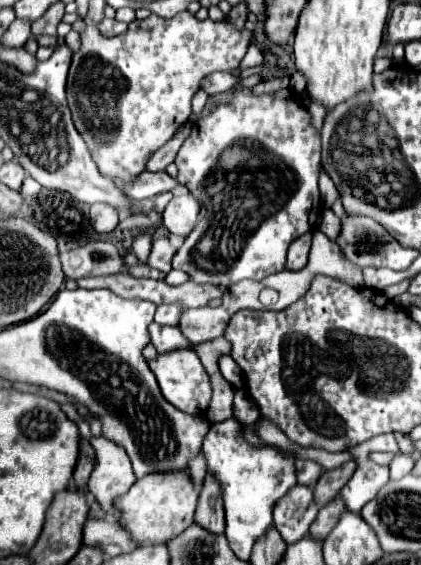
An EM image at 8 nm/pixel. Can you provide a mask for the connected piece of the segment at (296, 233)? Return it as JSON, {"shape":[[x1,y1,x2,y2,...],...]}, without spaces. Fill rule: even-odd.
{"shape":[[243,88,235,94,235,100,231,104,227,104,223,108,217,108,211,116,199,120,199,124,193,126,189,138,183,142,175,164,179,168,179,176,177,176,179,184,187,186,189,192,195,196,195,200,201,204,201,214,199,214,199,222,197,222,195,230,185,238,183,246,177,250,175,260,173,260,173,268,187,272,189,278,197,284,213,284,213,286,231,286,231,284,235,284,239,280,245,280,245,278,263,280,269,274,281,272,285,268,285,258,287,258,289,244,295,238,303,236,305,232,311,232,317,226,317,220,319,220,319,214,321,214,321,196,319,196,319,188,317,188,317,178,319,178,319,168,321,168,319,152,321,152,321,138,309,122,309,112,299,106,297,96,289,88,279,90,275,94,267,94,267,96,251,96]]}

